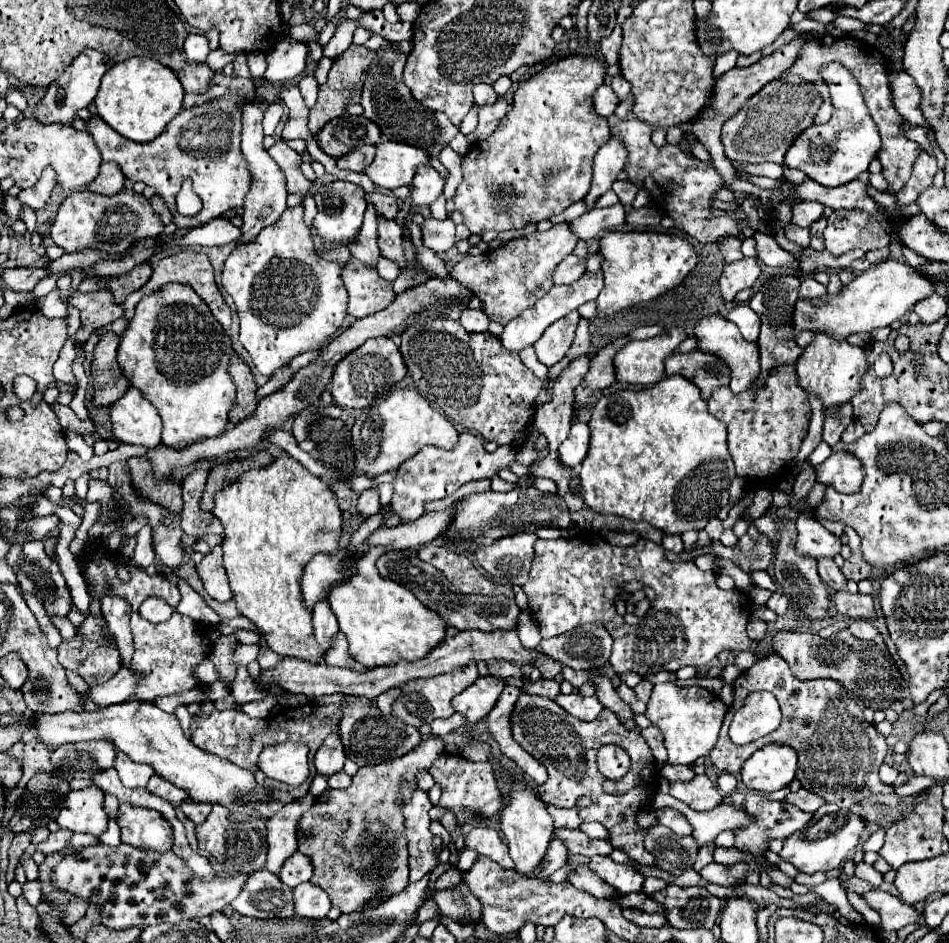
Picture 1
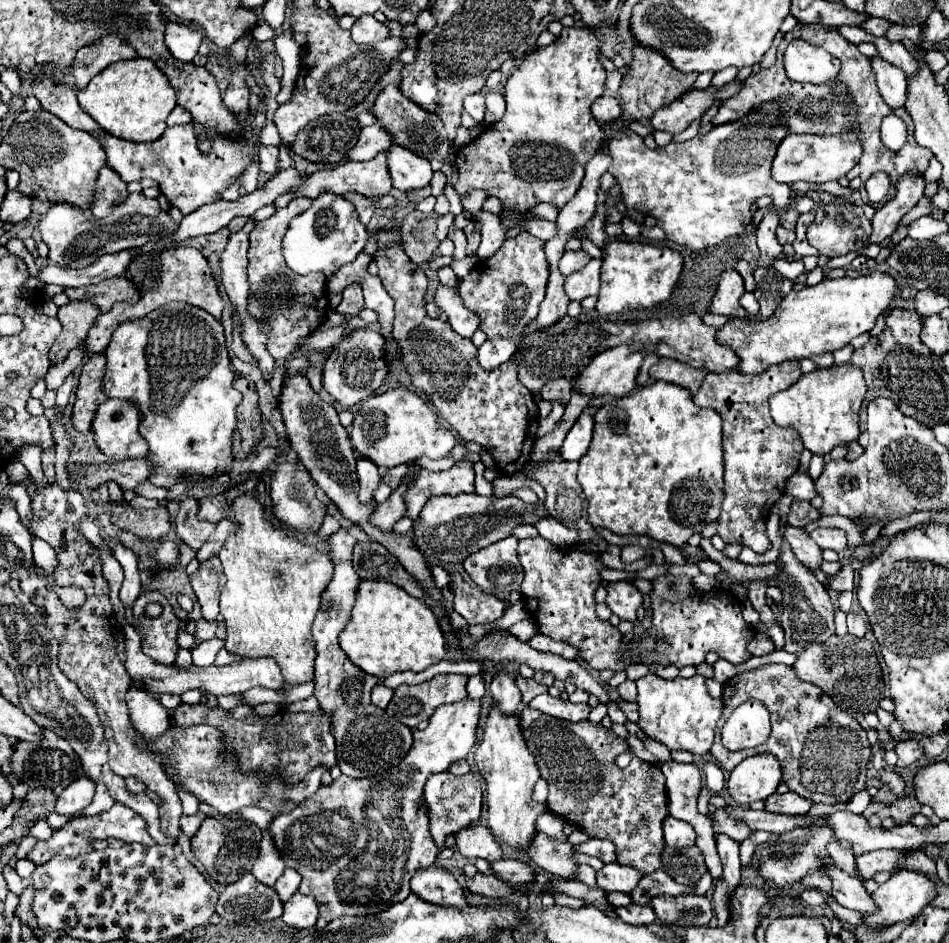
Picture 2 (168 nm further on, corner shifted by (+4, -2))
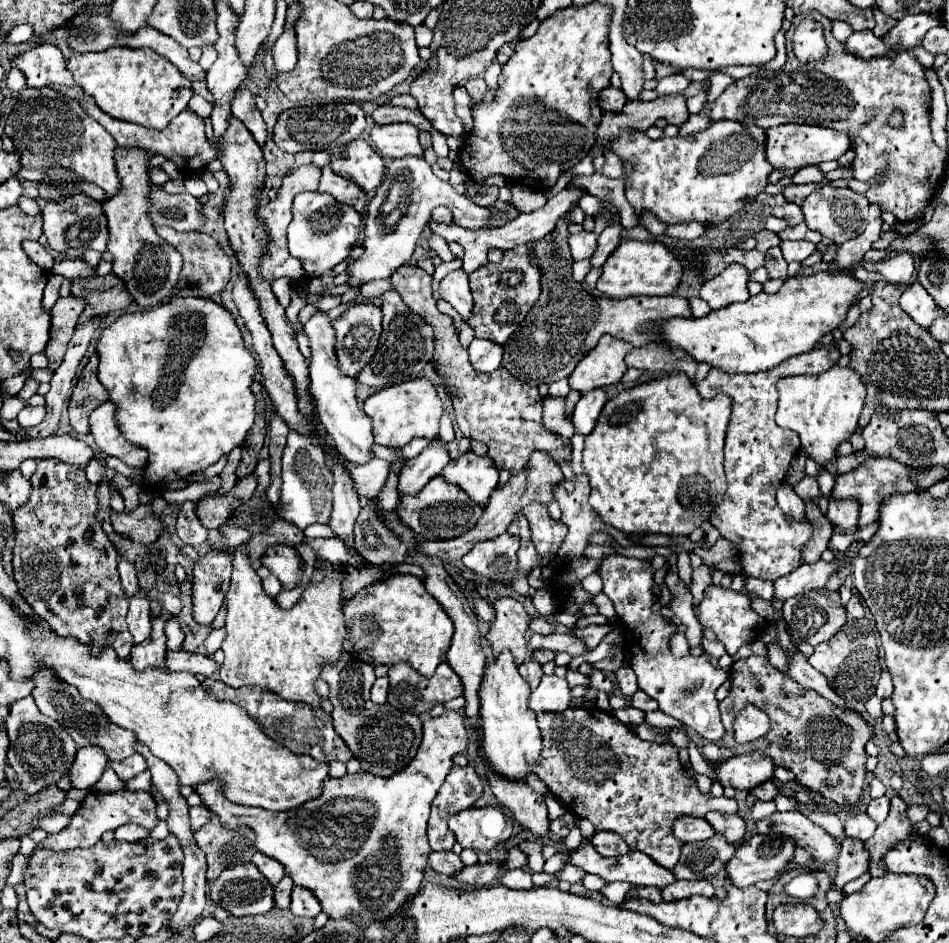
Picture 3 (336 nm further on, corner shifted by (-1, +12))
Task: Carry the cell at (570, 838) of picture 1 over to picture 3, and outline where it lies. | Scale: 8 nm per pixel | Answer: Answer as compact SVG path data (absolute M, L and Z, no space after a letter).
M597 832L593 836L593 844L595 844L595 850L609 858L609 856L621 856L621 854L627 854L629 852L629 846L627 842L623 842L623 838L619 838L617 834L611 834L611 832Z

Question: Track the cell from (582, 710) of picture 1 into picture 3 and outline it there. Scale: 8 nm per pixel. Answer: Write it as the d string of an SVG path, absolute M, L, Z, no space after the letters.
M543 676L541 684L531 692L529 710L533 712L563 712L569 708L571 694L565 678Z

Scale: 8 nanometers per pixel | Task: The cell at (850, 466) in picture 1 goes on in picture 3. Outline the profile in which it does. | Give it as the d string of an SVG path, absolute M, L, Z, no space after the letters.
M805 476L797 486L795 486L795 492L805 500L805 502L811 502L815 498L819 498L819 486L817 486L817 480L811 478L811 476Z

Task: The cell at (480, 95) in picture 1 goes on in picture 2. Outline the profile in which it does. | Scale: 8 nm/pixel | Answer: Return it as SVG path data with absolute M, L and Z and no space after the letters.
M478 92L478 94L466 96L466 100L464 100L464 110L466 110L476 122L482 122L482 118L484 118L484 110L486 110L484 94Z

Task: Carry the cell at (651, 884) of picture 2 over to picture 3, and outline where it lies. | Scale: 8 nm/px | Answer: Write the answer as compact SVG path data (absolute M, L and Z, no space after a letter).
M613 882L613 884L605 884L599 892L611 902L611 904L621 904L629 892L629 888L633 886L627 886L627 882Z

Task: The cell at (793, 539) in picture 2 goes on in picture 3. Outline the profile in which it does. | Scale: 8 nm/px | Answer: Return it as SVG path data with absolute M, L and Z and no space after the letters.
M783 482L777 490L777 504L789 518L803 518L805 516L805 502L795 494L793 486Z

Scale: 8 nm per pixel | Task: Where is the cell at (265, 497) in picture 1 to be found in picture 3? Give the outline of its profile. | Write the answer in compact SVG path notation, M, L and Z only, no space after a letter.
M243 546L233 554L233 576L225 596L227 604L227 638L223 642L225 662L219 668L219 680L231 688L263 686L285 700L303 702L313 708L321 706L315 692L319 672L335 664L343 654L345 622L339 594L339 568L325 564L325 576L319 584L309 586L291 610L281 610L261 588L261 578L251 568Z

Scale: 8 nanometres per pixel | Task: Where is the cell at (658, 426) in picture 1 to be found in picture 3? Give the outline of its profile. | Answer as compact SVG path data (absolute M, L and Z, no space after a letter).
M669 374L647 384L635 386L611 398L591 434L585 436L583 470L591 480L589 504L617 530L625 534L663 534L689 536L707 522L725 496L723 442L731 416L731 398L717 394L711 400L699 396L685 374Z

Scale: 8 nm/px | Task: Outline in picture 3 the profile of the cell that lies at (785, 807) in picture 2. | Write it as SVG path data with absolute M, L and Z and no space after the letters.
M767 780L767 782L759 784L759 786L755 786L753 790L749 790L749 794L755 796L757 800L773 800L779 794L779 788L771 780Z

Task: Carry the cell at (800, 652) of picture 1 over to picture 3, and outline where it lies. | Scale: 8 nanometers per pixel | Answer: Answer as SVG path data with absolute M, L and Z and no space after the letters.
M847 620L843 630L835 634L835 638L815 646L813 656L809 658L809 664L825 674L829 680L829 686L845 700L845 704L865 716L863 704L875 694L875 686L879 682L881 666L879 666L879 652L877 652L877 640L871 630L871 620Z

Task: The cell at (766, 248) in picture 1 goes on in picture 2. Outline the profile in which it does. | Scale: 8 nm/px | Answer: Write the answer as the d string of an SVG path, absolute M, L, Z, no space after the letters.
M778 258L778 260L774 260L772 266L774 266L782 276L786 276L786 278L790 278L790 280L794 280L796 276L800 276L800 274L804 272L802 260L786 260L786 258Z

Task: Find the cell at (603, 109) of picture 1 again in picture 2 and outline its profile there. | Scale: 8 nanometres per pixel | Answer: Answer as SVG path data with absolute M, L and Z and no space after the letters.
M600 96L594 100L592 104L592 116L598 120L598 122L606 122L606 120L616 120L618 116L622 114L622 108L620 108L620 100L614 98L614 96Z

